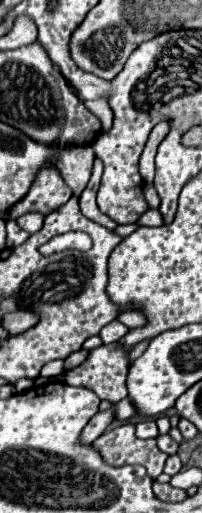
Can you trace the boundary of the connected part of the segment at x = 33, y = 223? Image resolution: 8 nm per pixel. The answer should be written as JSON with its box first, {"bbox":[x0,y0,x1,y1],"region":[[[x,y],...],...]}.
{"bbox":[16,214,44,234],"region":[[[24,214],[24,216],[20,216],[16,222],[18,222],[18,226],[20,226],[22,230],[34,234],[34,232],[38,232],[38,230],[42,228],[44,216],[42,216],[42,214]]]}

